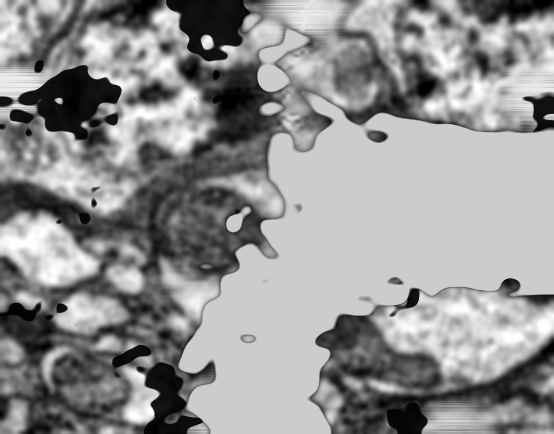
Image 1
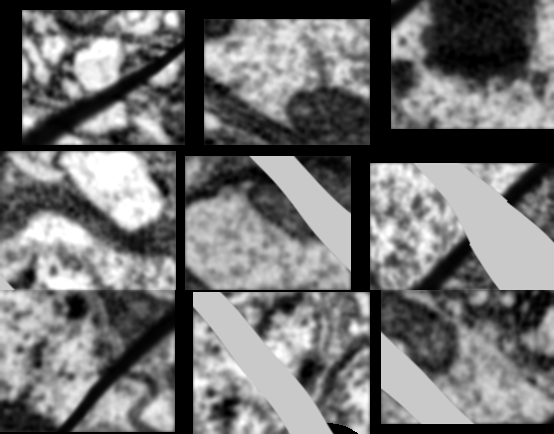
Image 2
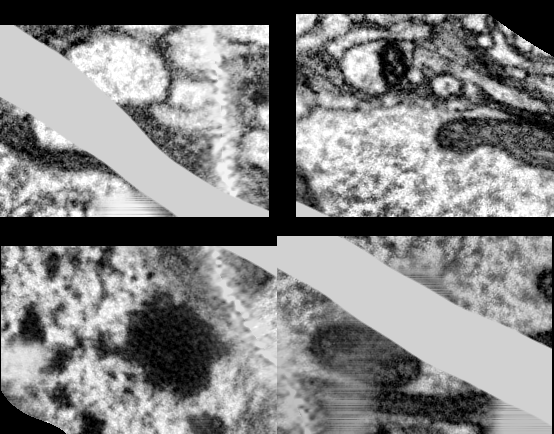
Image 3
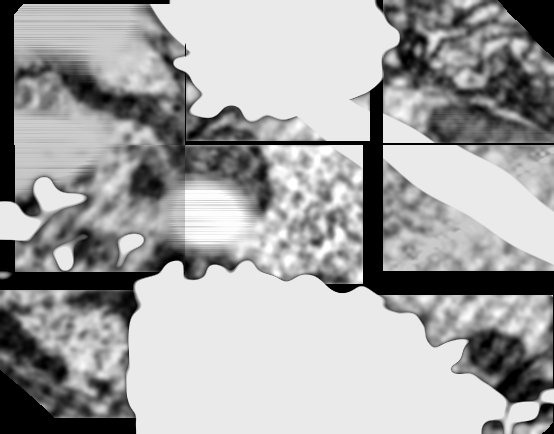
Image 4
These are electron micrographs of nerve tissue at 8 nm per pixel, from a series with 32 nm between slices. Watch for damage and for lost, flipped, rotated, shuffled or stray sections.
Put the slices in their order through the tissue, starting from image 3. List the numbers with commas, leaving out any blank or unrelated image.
3, 2, 4, 1

